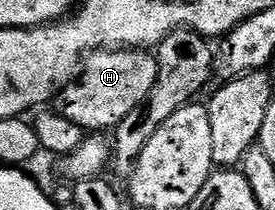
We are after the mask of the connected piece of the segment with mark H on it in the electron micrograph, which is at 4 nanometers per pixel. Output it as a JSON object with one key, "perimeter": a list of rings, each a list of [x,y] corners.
{"perimeter":[[[101,49],[83,60],[77,78],[54,100],[54,110],[88,133],[108,133],[146,101],[158,81],[159,58],[148,49]]]}

